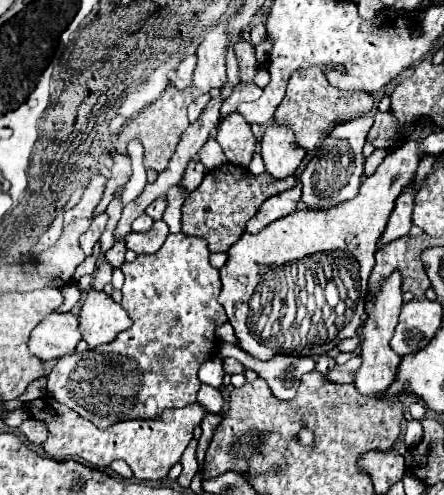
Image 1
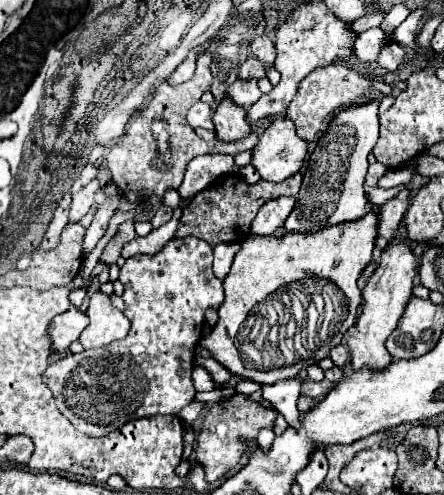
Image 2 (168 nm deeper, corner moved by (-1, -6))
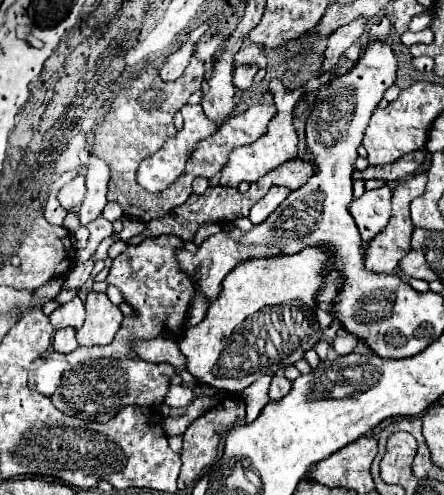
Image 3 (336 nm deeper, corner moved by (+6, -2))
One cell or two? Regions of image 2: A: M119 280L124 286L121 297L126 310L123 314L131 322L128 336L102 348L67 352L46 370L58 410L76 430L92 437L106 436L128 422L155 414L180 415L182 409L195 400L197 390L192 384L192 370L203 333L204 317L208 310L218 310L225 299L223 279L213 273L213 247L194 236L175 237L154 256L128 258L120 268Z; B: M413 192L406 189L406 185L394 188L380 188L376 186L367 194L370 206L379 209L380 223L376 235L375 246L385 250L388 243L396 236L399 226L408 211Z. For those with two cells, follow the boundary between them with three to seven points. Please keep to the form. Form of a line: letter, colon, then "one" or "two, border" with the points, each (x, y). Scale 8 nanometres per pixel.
A: one
B: two, border (405, 189), (402, 189), (394, 197), (388, 199), (377, 208)

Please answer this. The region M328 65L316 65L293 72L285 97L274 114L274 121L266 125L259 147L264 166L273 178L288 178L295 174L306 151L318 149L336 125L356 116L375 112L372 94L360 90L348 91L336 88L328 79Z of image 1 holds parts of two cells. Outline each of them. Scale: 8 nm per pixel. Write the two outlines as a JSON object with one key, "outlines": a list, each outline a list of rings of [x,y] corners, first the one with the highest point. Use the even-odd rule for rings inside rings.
{"outlines":[[[[316,65],[293,72],[285,97],[274,114],[274,123],[290,125],[297,144],[305,151],[318,149],[336,125],[356,116],[370,115],[375,112],[372,94],[360,90],[348,91],[336,88],[328,79],[328,65]]],[[[274,122],[265,127],[259,147],[266,172],[278,179],[294,175],[306,151],[297,144],[293,129]]]]}

